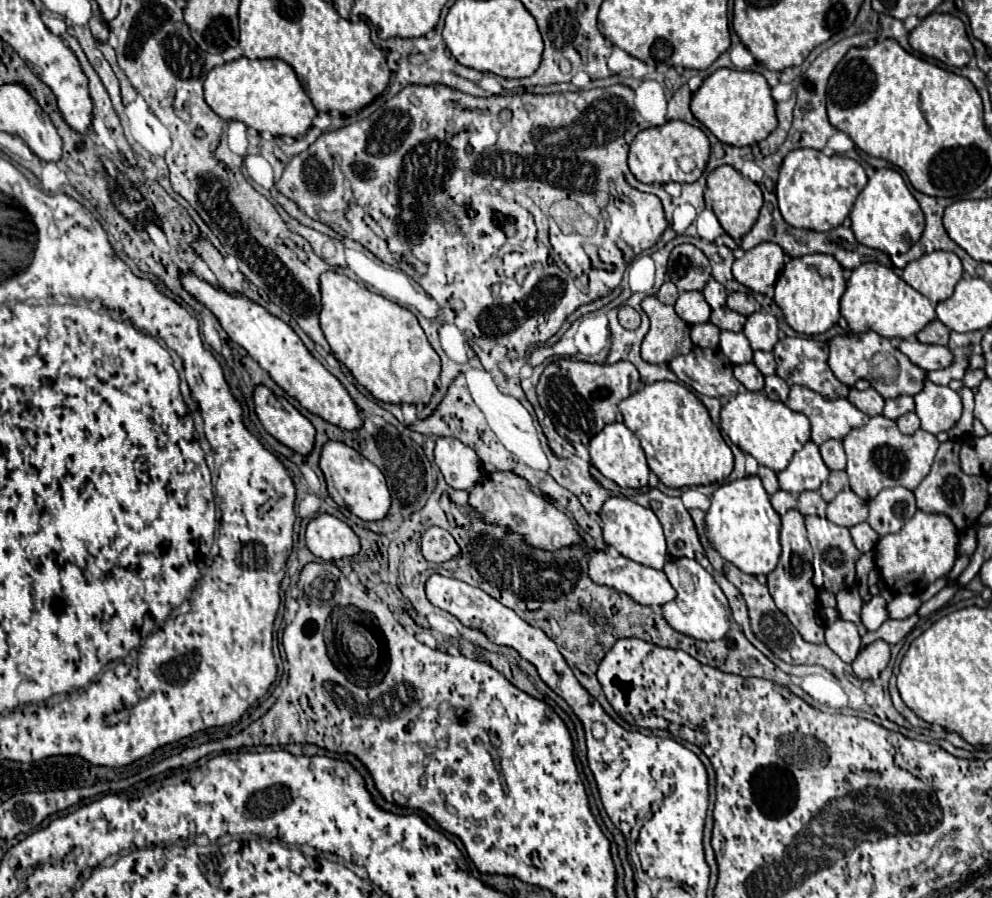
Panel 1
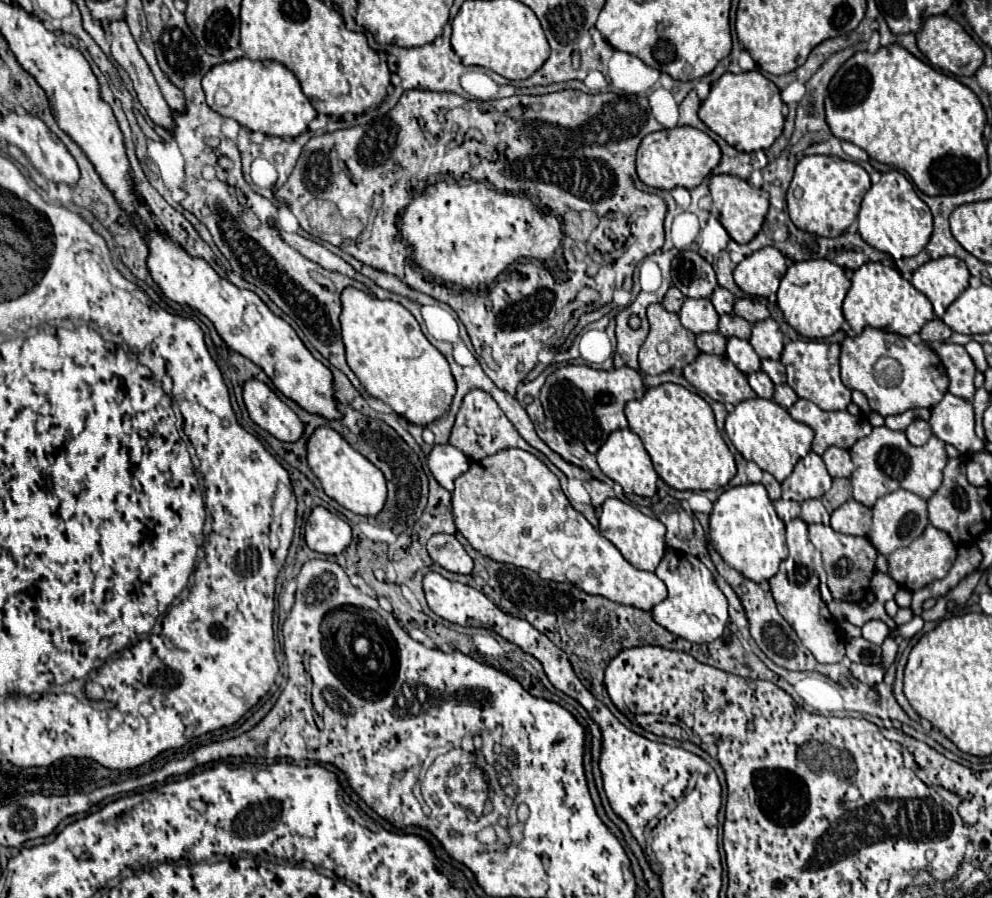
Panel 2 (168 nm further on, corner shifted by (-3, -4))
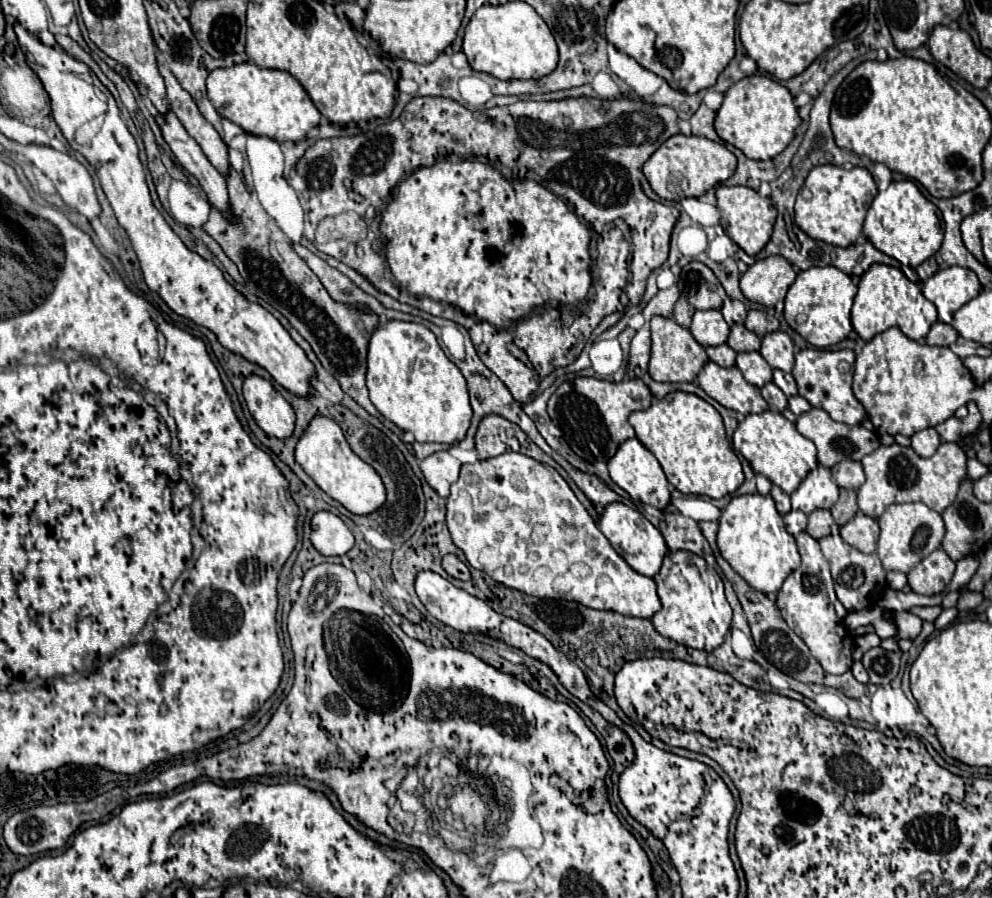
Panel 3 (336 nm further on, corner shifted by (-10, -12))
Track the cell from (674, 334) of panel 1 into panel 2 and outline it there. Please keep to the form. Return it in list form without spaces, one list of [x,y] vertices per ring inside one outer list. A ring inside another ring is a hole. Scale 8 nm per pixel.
[[[651,304],[647,308],[647,320],[649,320],[651,330],[649,330],[649,336],[639,350],[639,366],[645,374],[655,376],[655,374],[663,374],[663,372],[673,370],[673,368],[681,370],[697,358],[699,348],[695,346],[695,334],[681,326],[677,314],[667,312],[661,304]]]

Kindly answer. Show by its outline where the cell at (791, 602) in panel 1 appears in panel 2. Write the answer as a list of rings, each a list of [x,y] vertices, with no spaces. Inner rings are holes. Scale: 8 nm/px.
[[[795,518],[787,524],[787,546],[789,546],[789,558],[781,564],[781,570],[769,580],[771,594],[777,602],[779,614],[787,620],[787,624],[797,632],[803,646],[815,656],[821,664],[835,664],[845,658],[845,638],[827,610],[827,604],[821,600],[819,594],[819,578],[813,570],[813,554],[815,548],[807,534],[807,524],[801,518]]]

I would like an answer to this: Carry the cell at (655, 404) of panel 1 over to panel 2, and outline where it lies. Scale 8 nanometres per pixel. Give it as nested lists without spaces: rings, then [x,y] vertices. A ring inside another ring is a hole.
[[[661,384],[657,388],[649,388],[641,400],[633,400],[625,406],[625,416],[629,420],[629,430],[635,432],[645,450],[649,452],[655,472],[659,478],[675,490],[719,490],[729,484],[735,476],[735,460],[731,450],[727,448],[721,432],[715,426],[715,416],[711,406],[695,392],[679,386],[679,384]]]

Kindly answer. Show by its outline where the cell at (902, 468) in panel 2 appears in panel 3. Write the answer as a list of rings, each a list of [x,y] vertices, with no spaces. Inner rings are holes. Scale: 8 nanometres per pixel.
[[[942,442],[934,456],[920,458],[910,446],[890,444],[862,458],[866,482],[858,490],[858,508],[866,516],[878,518],[892,502],[924,502],[936,512],[944,512],[956,498],[960,480],[966,476],[966,454],[958,444]]]

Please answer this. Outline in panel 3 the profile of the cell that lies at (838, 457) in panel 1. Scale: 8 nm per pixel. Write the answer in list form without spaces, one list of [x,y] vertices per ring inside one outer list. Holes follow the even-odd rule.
[[[842,460],[832,466],[832,476],[840,488],[858,490],[864,484],[864,470],[862,464],[856,460]]]

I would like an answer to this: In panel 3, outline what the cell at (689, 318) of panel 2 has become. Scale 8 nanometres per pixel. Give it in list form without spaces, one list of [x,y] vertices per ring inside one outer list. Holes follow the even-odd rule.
[[[696,310],[692,316],[690,332],[702,346],[718,346],[728,338],[728,324],[720,310]]]

